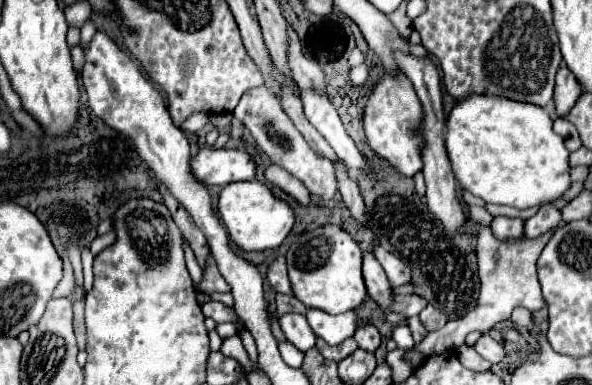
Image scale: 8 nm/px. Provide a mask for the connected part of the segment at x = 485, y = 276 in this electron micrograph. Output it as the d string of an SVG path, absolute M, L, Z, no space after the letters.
M479 225L479 237L477 237L477 259L479 259L479 281L481 281L481 291L479 291L479 303L473 311L467 315L459 317L459 321L447 321L447 325L439 331L427 333L427 337L421 343L415 343L415 351L423 355L441 355L445 351L455 349L457 345L465 343L465 337L471 331L489 331L501 321L511 319L511 311L521 305L529 311L539 311L545 307L541 287L537 281L537 271L535 271L535 261L549 241L553 231L537 237L537 239L519 239L519 241L497 241L491 233L489 227Z

